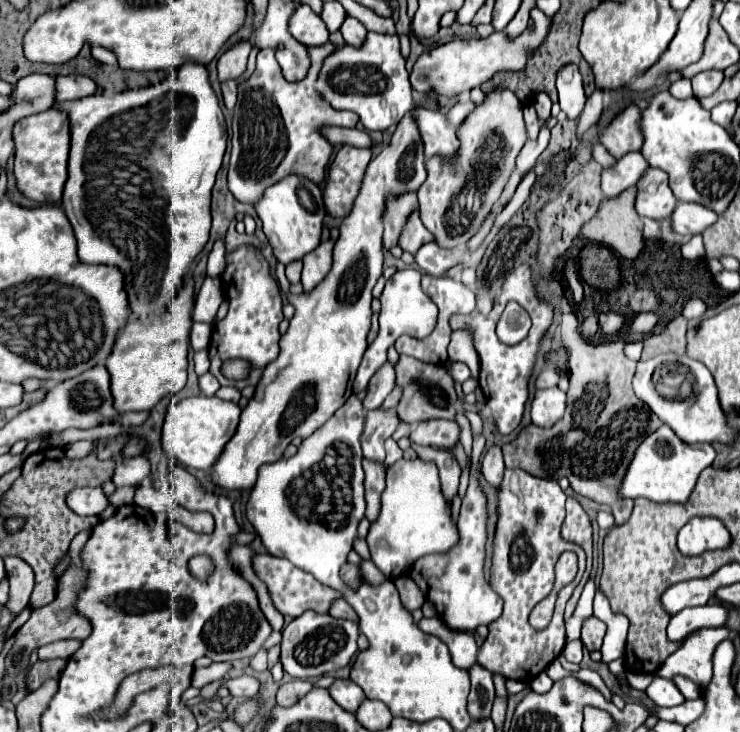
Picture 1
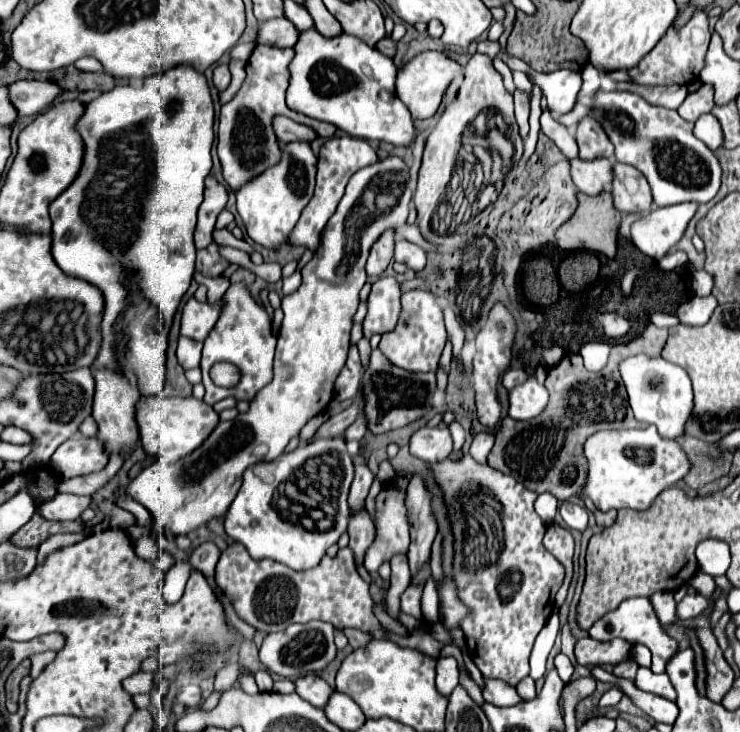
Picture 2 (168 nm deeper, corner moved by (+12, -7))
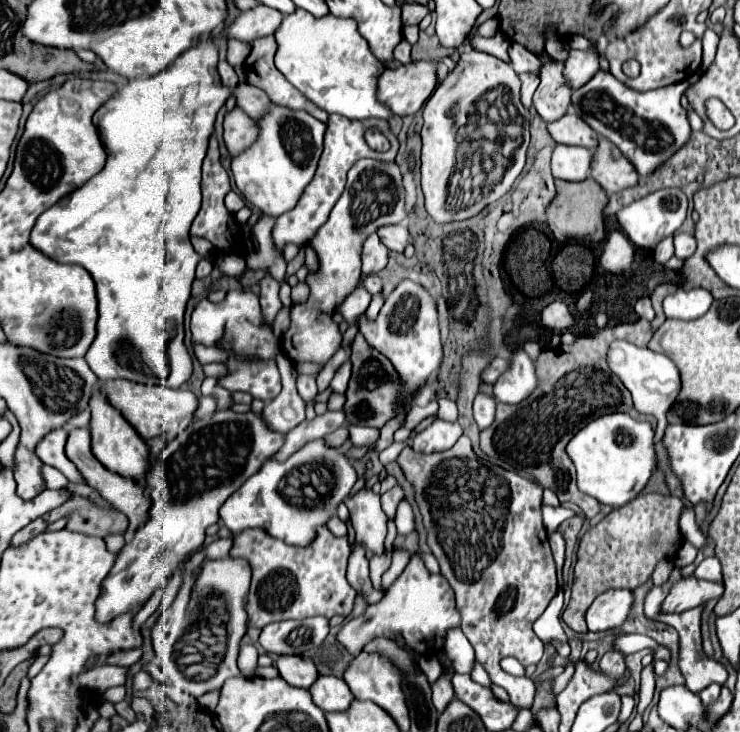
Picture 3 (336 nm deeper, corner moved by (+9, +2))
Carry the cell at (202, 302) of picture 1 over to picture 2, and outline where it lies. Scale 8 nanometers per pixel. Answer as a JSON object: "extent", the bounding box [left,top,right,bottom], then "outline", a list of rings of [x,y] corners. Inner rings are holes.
{"extent":[180,296,222,340],"outline":[[[194,296],[182,308],[182,326],[180,334],[192,340],[206,340],[208,332],[214,328],[220,316],[222,302],[208,306],[206,302],[198,302]]]}

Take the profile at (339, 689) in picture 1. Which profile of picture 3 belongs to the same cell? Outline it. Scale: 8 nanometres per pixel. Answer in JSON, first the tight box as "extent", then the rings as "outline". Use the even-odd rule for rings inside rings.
{"extent":[275,655,319,689],"outline":[[[279,655],[275,661],[275,667],[279,669],[279,675],[287,683],[291,683],[295,687],[303,687],[303,689],[309,689],[313,685],[313,681],[319,677],[311,657]]]}

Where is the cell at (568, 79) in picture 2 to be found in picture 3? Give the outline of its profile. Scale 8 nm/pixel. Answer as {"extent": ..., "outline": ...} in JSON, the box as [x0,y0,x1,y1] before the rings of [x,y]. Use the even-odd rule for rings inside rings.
{"extent":[565,41,599,89],"outline":[[[593,41],[593,49],[571,51],[565,61],[565,77],[573,89],[579,89],[585,81],[589,81],[599,69],[599,51]]]}

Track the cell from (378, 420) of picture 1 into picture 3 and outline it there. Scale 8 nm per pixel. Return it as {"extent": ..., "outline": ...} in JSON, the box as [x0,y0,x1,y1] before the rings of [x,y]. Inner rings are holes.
{"extent":[345,489,387,555],"outline":[[[361,489],[355,497],[345,499],[345,503],[349,507],[353,529],[357,533],[357,543],[375,555],[381,555],[385,549],[383,543],[387,535],[387,517],[381,509],[379,495]]]}

